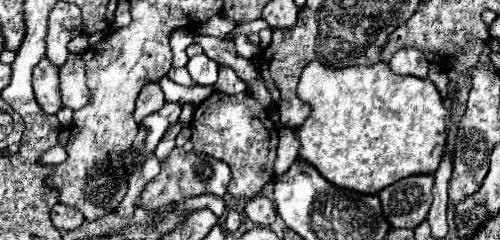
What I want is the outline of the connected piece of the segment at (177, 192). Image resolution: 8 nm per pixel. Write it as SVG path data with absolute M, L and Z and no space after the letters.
M175 148L163 162L161 162L161 172L145 186L141 198L139 198L139 208L143 210L155 210L167 202L179 202L187 198L195 198L201 194L213 194L213 196L225 196L227 186L231 180L229 166L221 160L215 160L207 154L193 154L193 152L183 152L183 148Z

